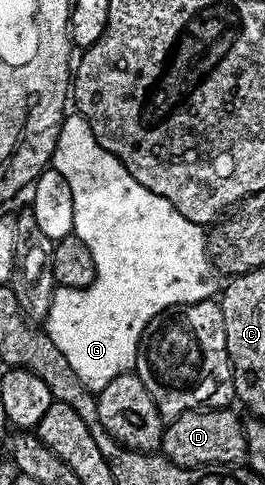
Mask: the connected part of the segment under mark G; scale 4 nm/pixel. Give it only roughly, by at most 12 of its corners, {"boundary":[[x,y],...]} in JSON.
{"boundary":[[61,121],[89,288],[43,328],[96,394],[151,318],[216,297],[206,229]]}

